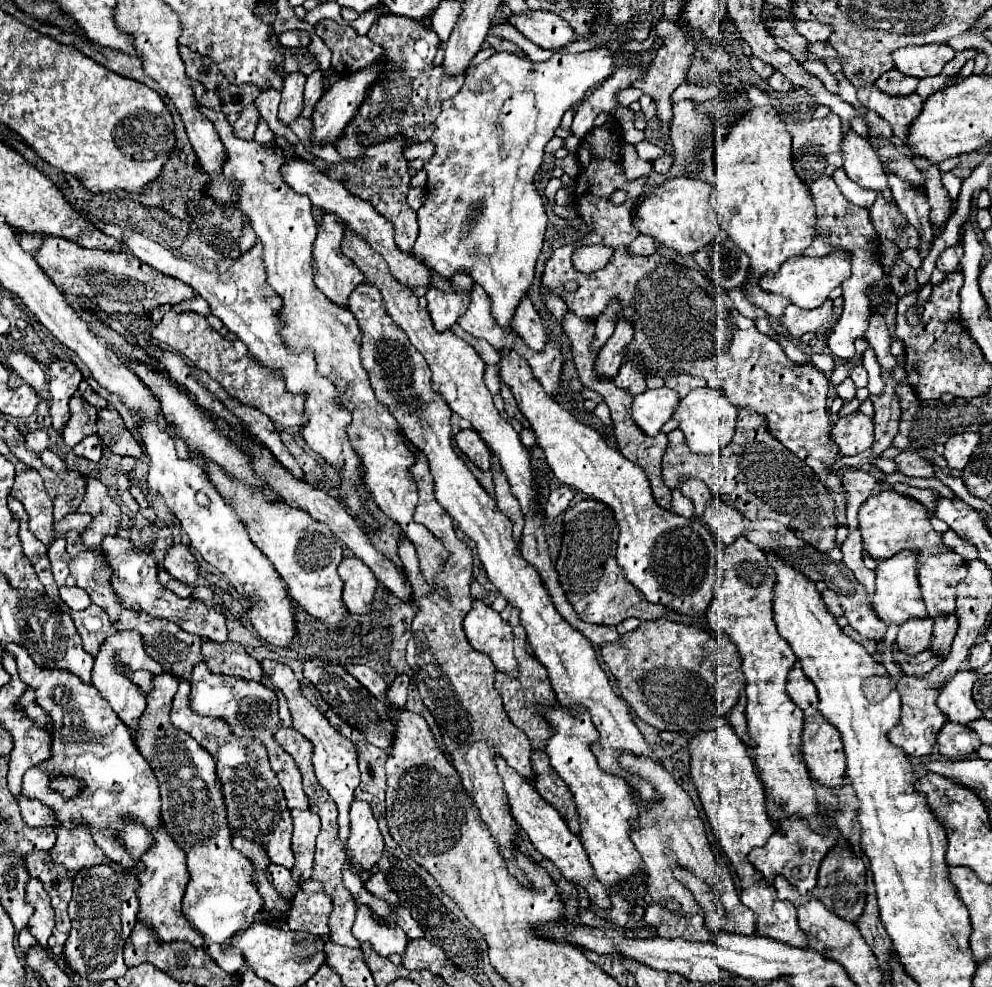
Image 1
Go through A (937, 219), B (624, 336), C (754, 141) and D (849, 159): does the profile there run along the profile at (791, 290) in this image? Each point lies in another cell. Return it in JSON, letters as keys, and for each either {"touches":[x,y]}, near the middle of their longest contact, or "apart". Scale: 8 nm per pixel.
{"A":"apart","B":"apart","C":{"touches":[775,269]},"D":"apart"}

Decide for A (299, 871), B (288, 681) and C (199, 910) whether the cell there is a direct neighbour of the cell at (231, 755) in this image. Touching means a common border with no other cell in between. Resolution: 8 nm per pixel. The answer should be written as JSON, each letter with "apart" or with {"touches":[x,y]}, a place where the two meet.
{"A":{"touches":[290,839]},"B":"apart","C":{"touches":[206,751]}}

